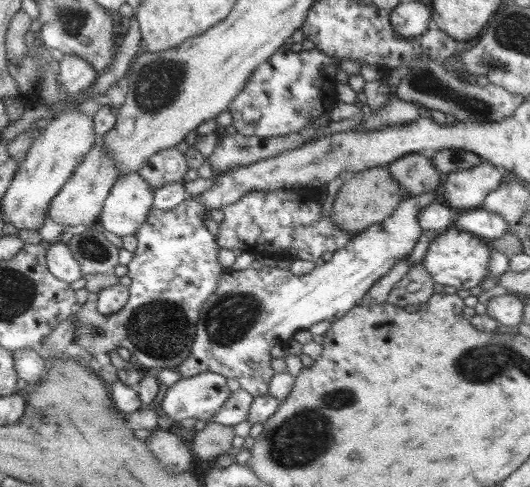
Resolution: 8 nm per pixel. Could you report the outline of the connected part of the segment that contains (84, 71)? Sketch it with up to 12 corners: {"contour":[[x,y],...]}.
{"contour":[[67,53],[56,80],[61,94],[77,96],[97,78],[93,66]]}

